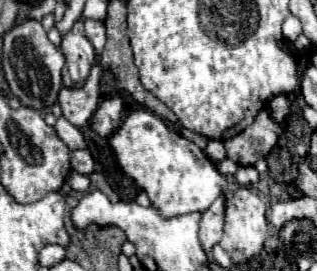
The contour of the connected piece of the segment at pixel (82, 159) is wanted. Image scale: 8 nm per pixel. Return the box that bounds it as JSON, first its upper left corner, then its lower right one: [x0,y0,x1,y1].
[71,150,95,176]

